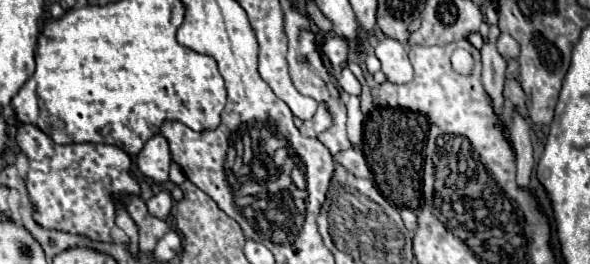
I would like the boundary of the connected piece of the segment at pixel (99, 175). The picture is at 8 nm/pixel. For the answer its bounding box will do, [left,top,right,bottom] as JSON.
[17,125,141,243]

